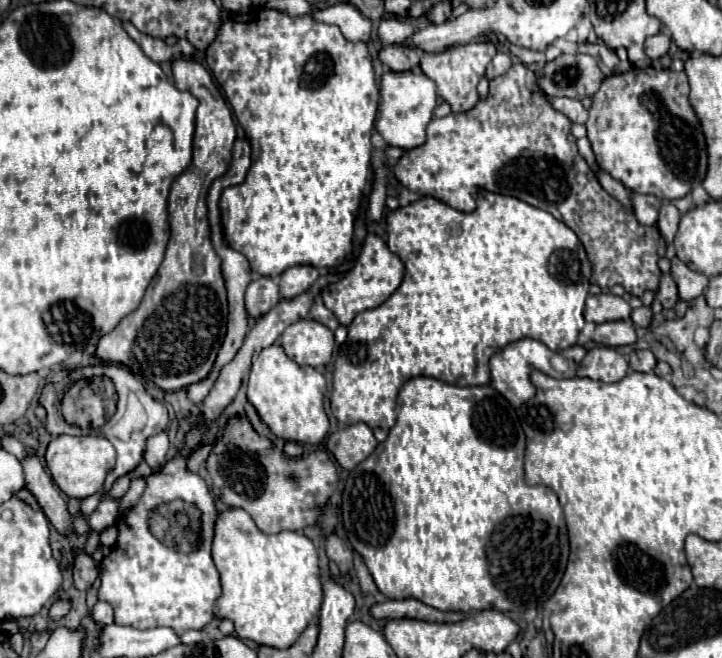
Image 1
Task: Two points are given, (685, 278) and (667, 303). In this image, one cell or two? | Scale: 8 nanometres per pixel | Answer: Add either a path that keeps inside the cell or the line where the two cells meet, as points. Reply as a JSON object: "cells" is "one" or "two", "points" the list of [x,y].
{"cells":"two","points":[[670,274],[672,276],[672,279],[674,279],[676,285],[678,286],[679,300]]}

